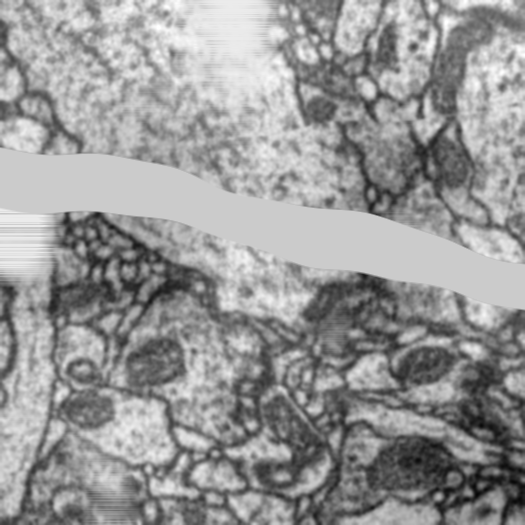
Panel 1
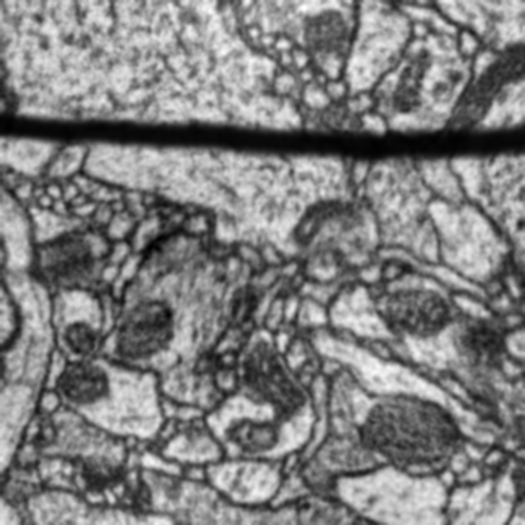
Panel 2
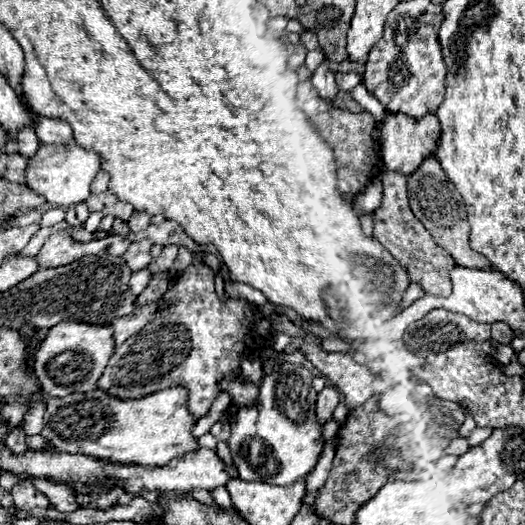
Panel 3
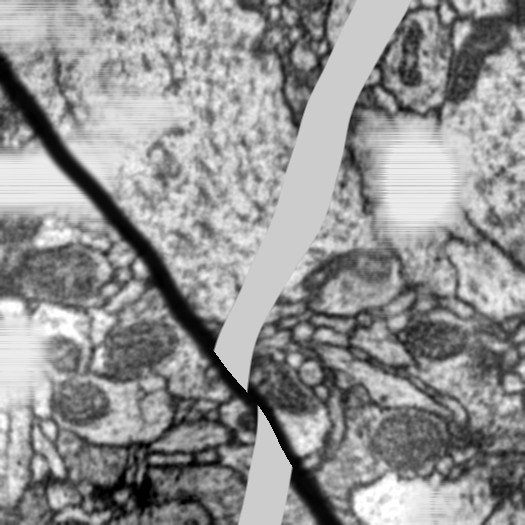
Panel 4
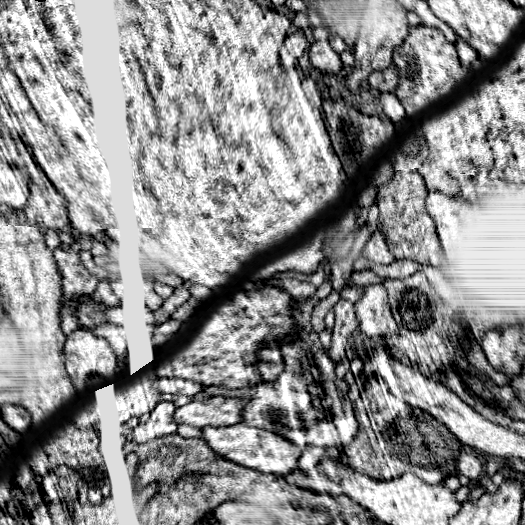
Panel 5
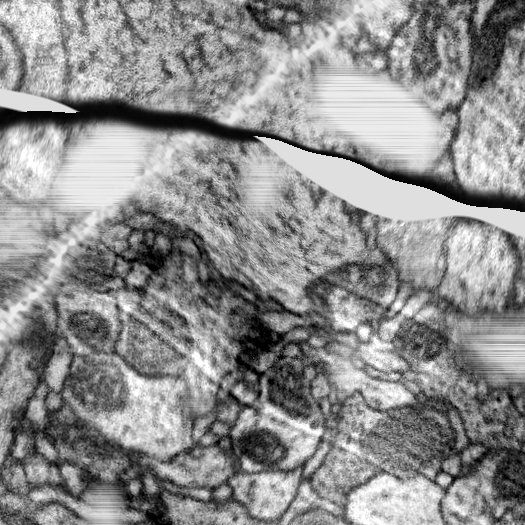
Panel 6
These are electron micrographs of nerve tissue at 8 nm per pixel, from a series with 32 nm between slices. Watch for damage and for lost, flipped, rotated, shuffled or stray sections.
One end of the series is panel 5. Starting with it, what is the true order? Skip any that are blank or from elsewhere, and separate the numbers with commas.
5, 1, 2, 4, 6, 3

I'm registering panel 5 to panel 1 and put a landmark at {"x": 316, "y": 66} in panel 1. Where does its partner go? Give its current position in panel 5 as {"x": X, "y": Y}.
{"x": 339, "y": 74}

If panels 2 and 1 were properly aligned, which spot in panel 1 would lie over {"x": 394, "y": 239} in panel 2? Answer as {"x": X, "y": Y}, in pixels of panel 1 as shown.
{"x": 414, "y": 308}

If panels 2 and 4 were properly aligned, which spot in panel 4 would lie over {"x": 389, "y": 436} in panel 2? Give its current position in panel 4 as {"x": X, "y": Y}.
{"x": 392, "y": 446}

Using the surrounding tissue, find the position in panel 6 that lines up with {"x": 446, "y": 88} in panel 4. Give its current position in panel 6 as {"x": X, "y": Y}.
{"x": 466, "y": 75}

